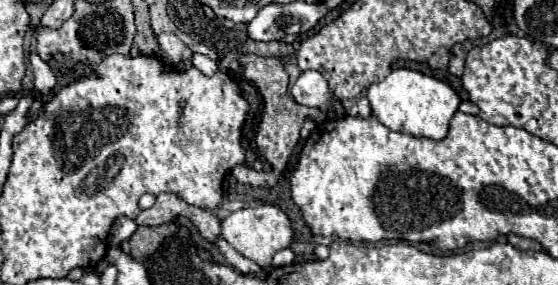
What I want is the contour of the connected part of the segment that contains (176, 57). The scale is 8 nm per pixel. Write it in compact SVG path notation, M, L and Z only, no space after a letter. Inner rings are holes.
M160 34L158 36L162 60L168 64L178 64L182 60L192 60L192 50L176 36L176 34Z

